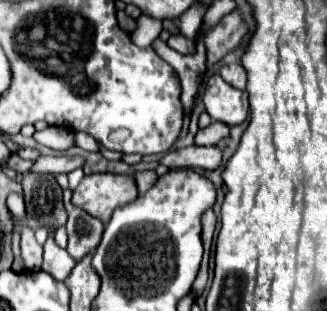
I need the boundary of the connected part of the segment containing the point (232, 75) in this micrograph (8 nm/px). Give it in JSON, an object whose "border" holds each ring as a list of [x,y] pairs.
{"border":[[[230,63],[230,65],[222,65],[220,67],[220,77],[234,85],[236,89],[246,89],[246,71],[240,63]]]}

